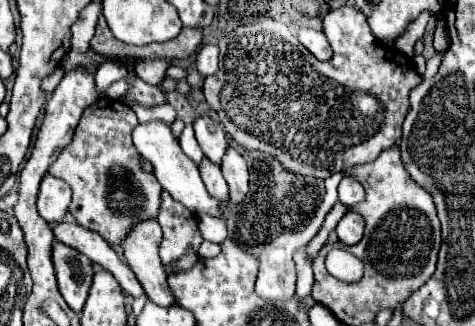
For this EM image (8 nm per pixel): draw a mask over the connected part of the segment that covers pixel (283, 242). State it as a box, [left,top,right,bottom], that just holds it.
[255,174,343,302]

